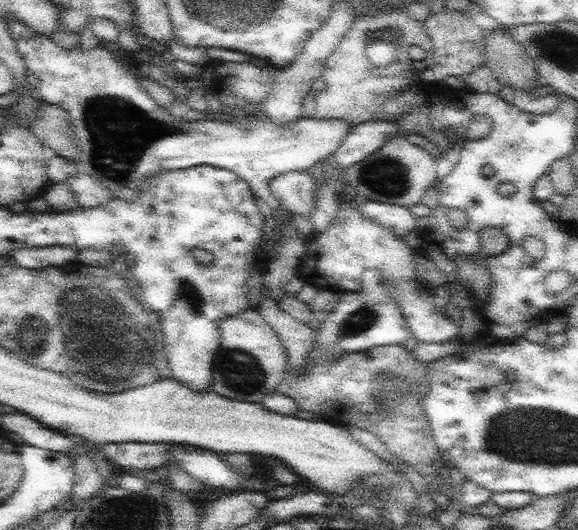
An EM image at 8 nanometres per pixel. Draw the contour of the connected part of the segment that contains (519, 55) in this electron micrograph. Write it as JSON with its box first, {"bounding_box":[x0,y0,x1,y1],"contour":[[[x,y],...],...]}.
{"bounding_box":[485,26,544,92],"contour":[[[506,26],[485,38],[485,64],[502,85],[512,85],[516,90],[526,92],[544,85],[533,59],[523,45],[512,39]]]}

